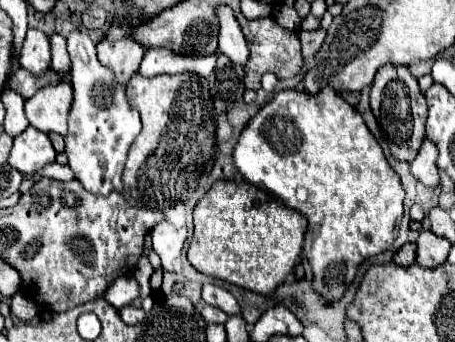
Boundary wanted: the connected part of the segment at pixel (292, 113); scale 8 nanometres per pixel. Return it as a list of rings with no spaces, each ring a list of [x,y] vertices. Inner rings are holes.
[[[332,88],[308,96],[298,90],[282,90],[264,104],[242,130],[234,148],[234,162],[246,182],[268,190],[286,206],[308,218],[308,232],[302,254],[312,266],[312,288],[326,304],[334,304],[356,278],[358,266],[392,246],[398,236],[396,220],[404,214],[404,188],[398,174],[388,164],[380,144],[370,134],[364,118]]]

